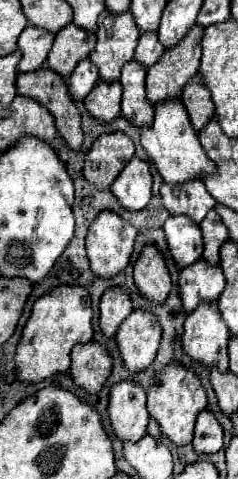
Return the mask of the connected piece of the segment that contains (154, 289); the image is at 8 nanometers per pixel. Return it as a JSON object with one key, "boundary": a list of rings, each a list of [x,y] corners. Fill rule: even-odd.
{"boundary":[[[146,246],[136,264],[134,264],[134,280],[142,296],[146,296],[152,302],[164,302],[172,282],[166,268],[166,260],[162,252],[156,246]]]}

